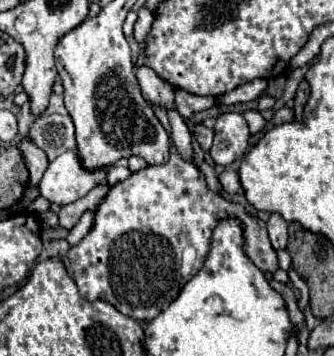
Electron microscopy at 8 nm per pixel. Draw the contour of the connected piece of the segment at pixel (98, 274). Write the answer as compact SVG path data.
M171 153L163 165L149 165L129 179L113 185L95 211L95 223L83 241L69 249L73 279L79 293L87 301L107 301L123 315L149 321L159 315L179 295L185 285L181 273L181 253L187 245L195 247L197 261L191 271L195 275L207 253L215 223L221 217L235 215L243 223L245 253L261 271L277 271L277 255L271 247L267 225L243 205L211 191L201 171L185 161L179 153Z

